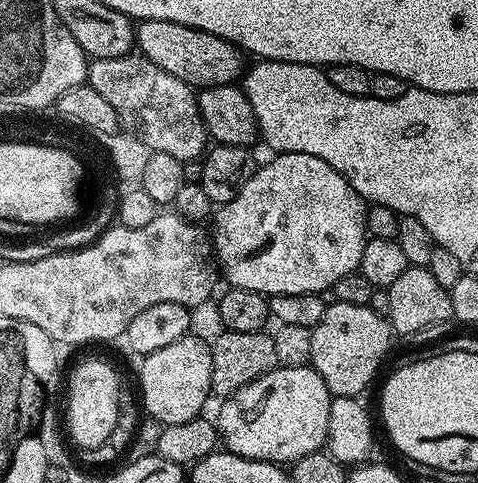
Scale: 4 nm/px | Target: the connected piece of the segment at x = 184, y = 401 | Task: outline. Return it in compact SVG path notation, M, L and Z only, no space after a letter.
M186 335L180 337L175 343L154 353L144 354L141 361L141 393L139 389L139 401L144 412L162 426L174 425L175 423L187 423L191 419L202 416L205 400L211 397L211 351L210 342L201 341L199 338Z

